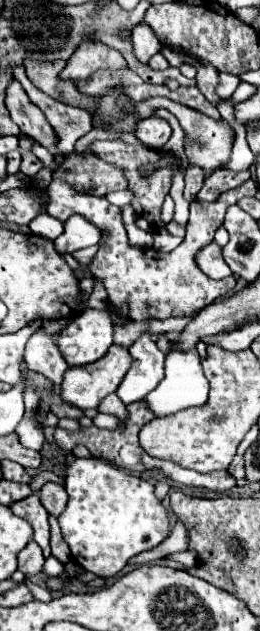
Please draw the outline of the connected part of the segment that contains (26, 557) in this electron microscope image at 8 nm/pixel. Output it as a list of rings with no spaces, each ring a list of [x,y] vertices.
[[[29,542],[21,552],[19,552],[19,570],[25,574],[25,576],[35,576],[35,574],[41,574],[43,572],[43,564],[45,564],[45,558],[41,554],[41,548],[37,546],[37,542]]]

